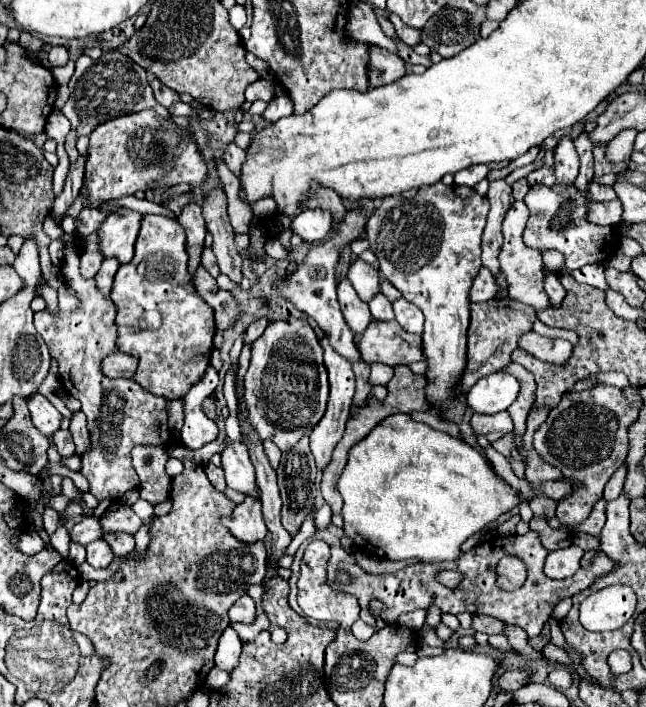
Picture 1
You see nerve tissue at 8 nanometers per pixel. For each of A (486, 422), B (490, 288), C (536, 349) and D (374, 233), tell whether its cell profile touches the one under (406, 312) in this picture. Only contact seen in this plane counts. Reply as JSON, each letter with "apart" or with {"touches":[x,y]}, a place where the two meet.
{"A":"apart","B":"apart","C":"apart","D":{"touches":[418,308]}}

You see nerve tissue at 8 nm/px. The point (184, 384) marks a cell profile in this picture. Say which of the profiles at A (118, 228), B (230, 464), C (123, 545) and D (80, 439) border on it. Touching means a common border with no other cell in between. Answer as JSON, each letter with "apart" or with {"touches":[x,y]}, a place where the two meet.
{"A":{"touches":[134,243]},"B":"apart","C":"apart","D":"apart"}

